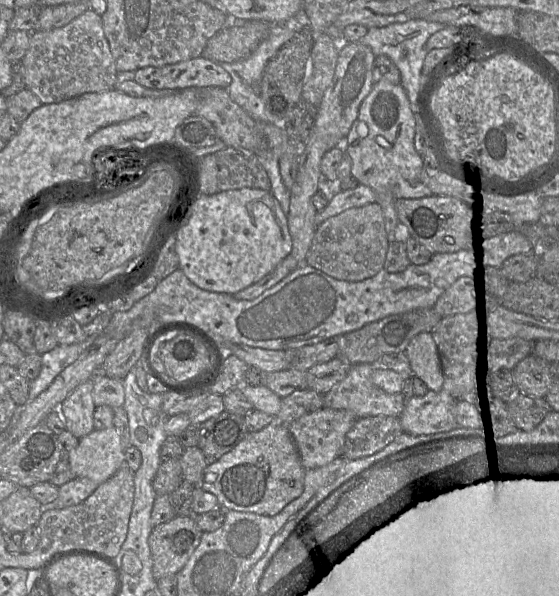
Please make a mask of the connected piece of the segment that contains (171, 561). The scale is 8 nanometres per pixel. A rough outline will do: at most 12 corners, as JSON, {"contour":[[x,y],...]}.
{"contour":[[176,515],[148,539],[154,578],[176,575],[199,545],[193,516]]}

